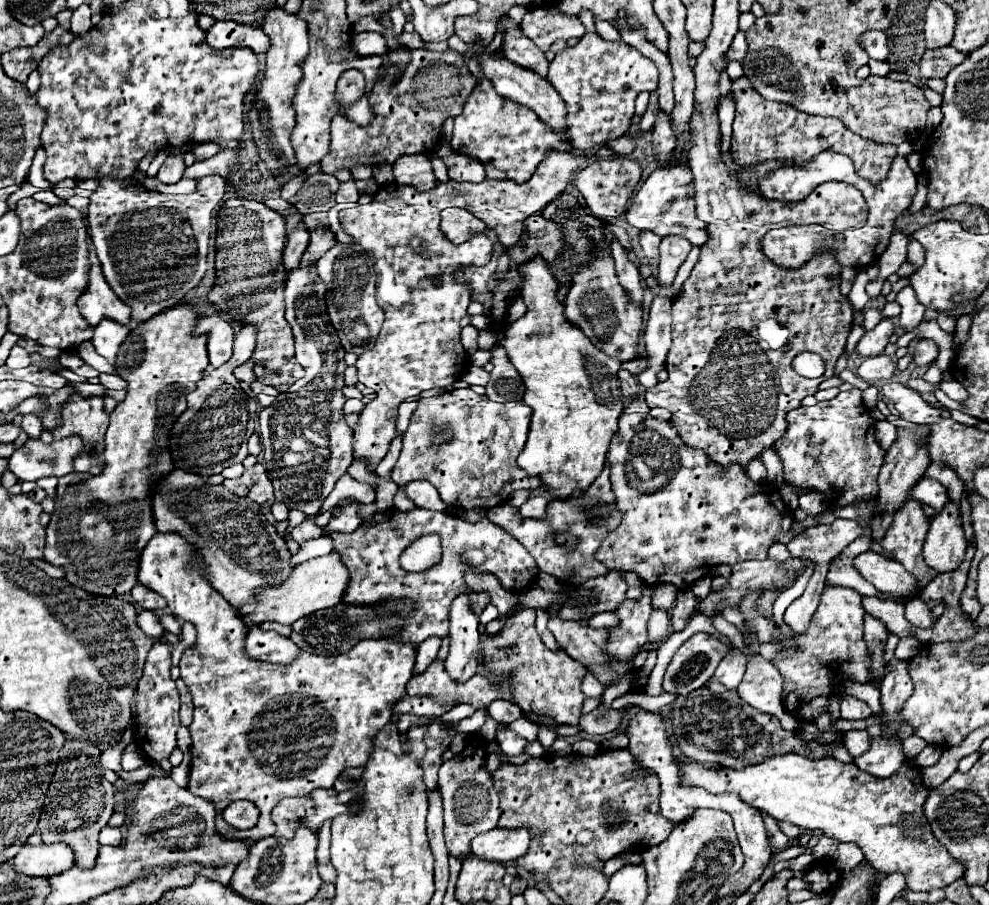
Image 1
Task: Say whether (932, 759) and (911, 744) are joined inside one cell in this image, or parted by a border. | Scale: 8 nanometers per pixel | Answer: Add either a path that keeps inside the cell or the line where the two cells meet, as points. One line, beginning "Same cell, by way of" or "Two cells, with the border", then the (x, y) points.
Two cells, with the border (915, 760), (916, 757), (918, 757), (918, 755), (929, 744)

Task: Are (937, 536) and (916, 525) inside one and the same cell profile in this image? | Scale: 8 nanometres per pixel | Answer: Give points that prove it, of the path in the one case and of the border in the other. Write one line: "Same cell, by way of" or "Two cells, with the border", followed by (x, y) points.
Two cells, with the border (930, 519), (930, 528), (923, 546), (923, 558), (926, 565), (935, 569), (939, 574)

